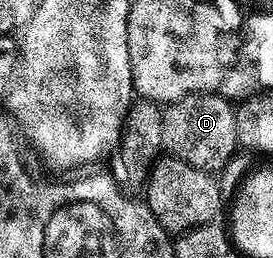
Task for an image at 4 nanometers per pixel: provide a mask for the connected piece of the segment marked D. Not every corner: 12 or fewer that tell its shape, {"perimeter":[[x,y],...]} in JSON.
{"perimeter":[[189,94],[162,110],[167,155],[217,175],[239,149],[235,107]]}

